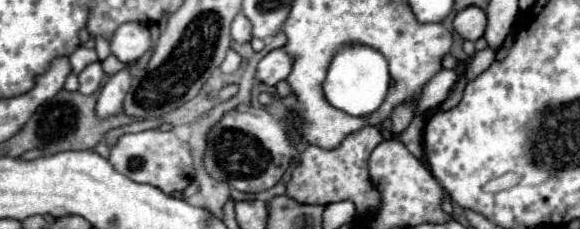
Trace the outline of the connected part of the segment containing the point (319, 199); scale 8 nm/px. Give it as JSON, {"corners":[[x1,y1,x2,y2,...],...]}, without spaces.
{"corners":[[365,125,363,129,349,133,339,147,335,149,321,149,317,145,309,145,299,165,293,169,293,177,287,185,287,195,297,199,297,203,319,203,329,205,345,199,371,199,371,179,369,176,369,155,371,151,383,141,383,135,377,127]]}

